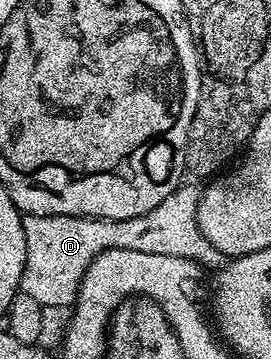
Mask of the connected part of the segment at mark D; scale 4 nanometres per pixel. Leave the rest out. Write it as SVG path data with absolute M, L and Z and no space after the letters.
M183 183L178 186L164 203L156 203L152 211L144 215L136 215L127 221L105 221L99 217L69 217L68 215L40 215L25 214L22 218L24 229L24 271L22 272L21 292L32 295L36 303L40 303L47 310L54 309L57 305L73 306L78 297L78 288L82 282L82 276L88 271L90 264L105 249L127 249L128 251L148 251L152 255L176 255L180 259L192 259L203 267L218 267L223 264L222 254L217 253L204 239L204 235L198 226L198 198L199 186Z

